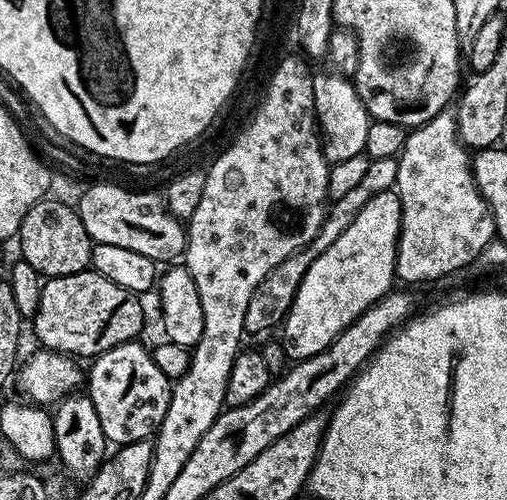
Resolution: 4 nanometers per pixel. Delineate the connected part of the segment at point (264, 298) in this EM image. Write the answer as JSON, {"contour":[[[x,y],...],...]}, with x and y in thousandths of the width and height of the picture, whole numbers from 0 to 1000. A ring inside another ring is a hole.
{"contour":[[[783,314],[732,318],[720,350],[714,352],[712,366],[694,382],[682,384],[680,392],[661,398],[649,410],[641,426],[637,452],[623,466],[619,480],[592,498],[588,506],[574,508],[574,512],[548,528],[548,534],[536,538],[519,556],[517,566],[501,580],[499,590],[493,592],[491,616],[485,620],[485,632],[479,636],[479,652],[487,670],[513,668],[536,658],[540,652],[550,654],[558,646],[570,616],[578,608],[580,592],[594,572],[594,562],[611,536],[611,528],[637,504],[643,504],[643,496],[651,496],[659,488],[659,480],[667,480],[667,474],[675,472],[675,464],[682,462],[690,448],[698,444],[706,424],[722,412],[730,398],[750,384],[771,380],[779,374],[785,324],[787,318]]]}

